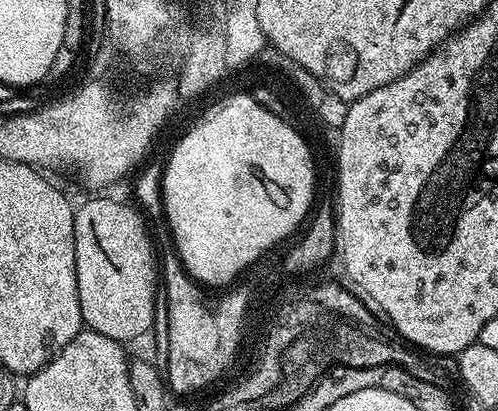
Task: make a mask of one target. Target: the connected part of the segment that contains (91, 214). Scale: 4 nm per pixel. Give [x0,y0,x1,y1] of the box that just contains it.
[74,200,160,342]

